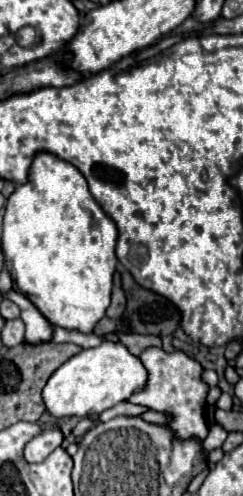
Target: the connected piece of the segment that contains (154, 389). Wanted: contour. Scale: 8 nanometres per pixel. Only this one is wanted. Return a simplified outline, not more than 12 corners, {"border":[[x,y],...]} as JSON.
{"border":[[144,349],[142,393],[128,401],[174,415],[180,439],[204,441],[208,385],[182,351]]}

